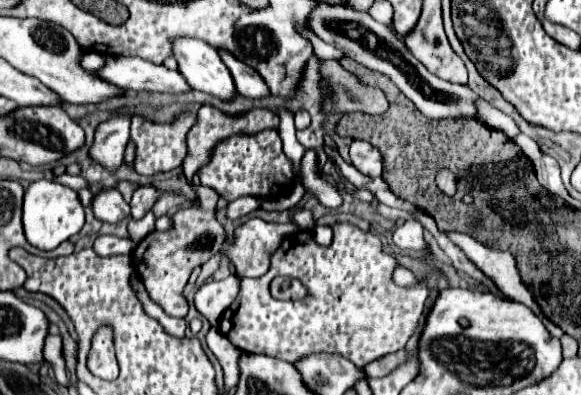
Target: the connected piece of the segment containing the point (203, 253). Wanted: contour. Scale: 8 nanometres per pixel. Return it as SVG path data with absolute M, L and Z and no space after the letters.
M192 185L192 189L196 191L196 203L172 215L174 221L172 231L166 233L152 231L132 251L134 267L140 273L140 277L144 277L144 285L150 299L154 299L154 303L158 303L172 317L186 317L188 313L188 301L182 295L182 291L192 271L198 265L204 265L214 253L226 249L224 229L216 221L216 203L220 195L206 185Z

